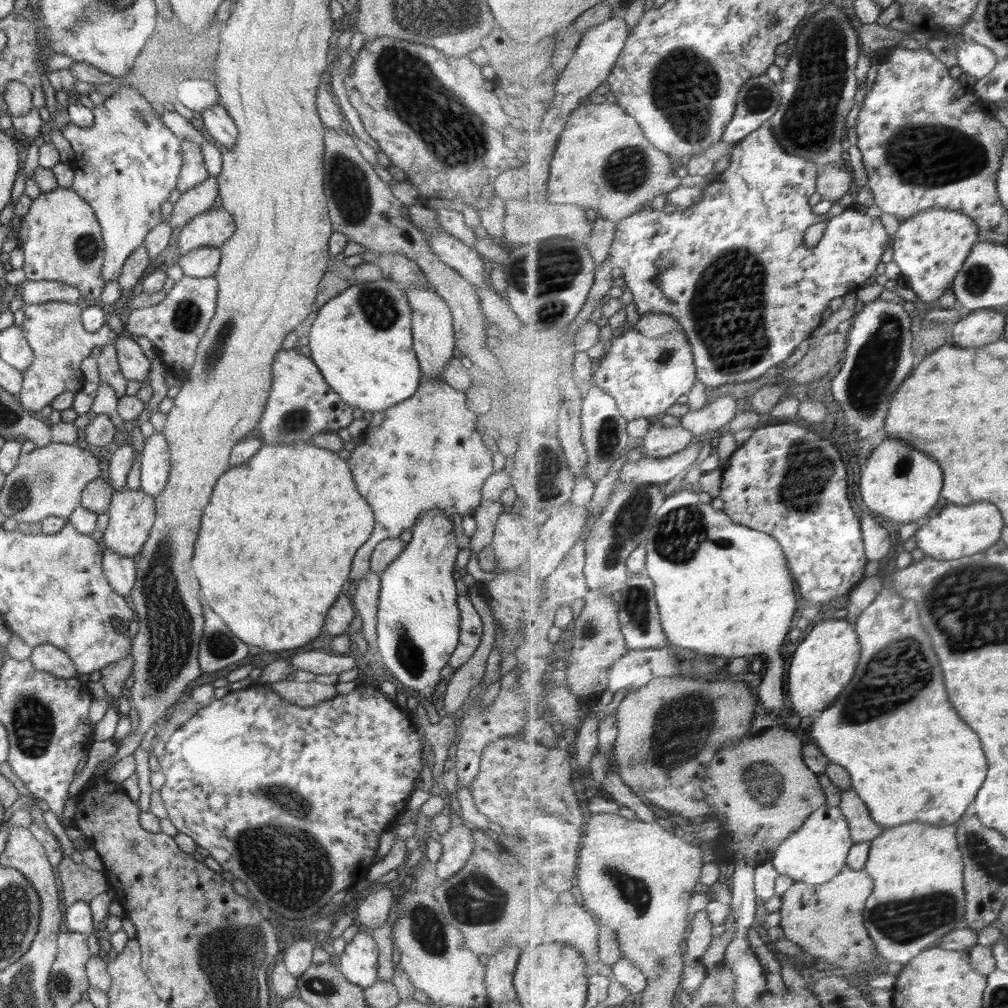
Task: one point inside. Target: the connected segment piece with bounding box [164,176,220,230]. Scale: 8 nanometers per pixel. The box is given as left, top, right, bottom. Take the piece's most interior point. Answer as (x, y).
(204, 196)

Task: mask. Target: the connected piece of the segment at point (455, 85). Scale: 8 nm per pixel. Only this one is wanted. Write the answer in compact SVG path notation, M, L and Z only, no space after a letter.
M380 36L376 37L370 41L365 41L358 55L353 58L352 63L352 73L350 75L344 74L343 84L346 90L348 101L359 113L360 120L364 126L364 130L369 134L369 136L374 140L374 143L380 147L380 150L388 156L391 160L393 166L398 166L400 170L405 172L412 186L418 188L418 198L420 203L424 207L430 209L452 209L455 211L464 210L466 206L477 206L478 199L480 198L480 190L484 184L492 182L498 174L502 174L504 170L508 168L516 168L516 166L522 166L524 164L524 150L520 148L520 136L516 136L518 132L512 128L508 128L502 120L506 120L508 116L502 112L500 108L500 100L494 96L494 86L492 86L491 81L488 81L482 74L480 74L482 67L470 60L468 56L466 57L454 57L446 55L436 48L428 48L423 44L412 43L407 40L400 40L398 38L390 36Z

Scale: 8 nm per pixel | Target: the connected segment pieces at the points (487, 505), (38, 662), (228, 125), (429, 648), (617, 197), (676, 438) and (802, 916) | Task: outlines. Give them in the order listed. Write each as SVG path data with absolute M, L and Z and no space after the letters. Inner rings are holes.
M507 501L481 502L473 514L476 520L476 531L471 537L469 545L473 552L479 554L482 548L486 548L488 544L491 544L498 517L510 505Z
M52 644L34 646L29 659L36 670L53 674L60 679L72 678L77 674L72 659Z
M218 103L208 110L204 109L201 114L205 133L209 139L220 148L231 150L236 144L239 132L234 120L226 112L226 108L222 108L221 104Z
M430 509L426 511L426 513L416 521L416 524L412 525L411 535L412 538L406 543L406 547L402 549L402 552L400 552L391 564L388 564L387 569L380 575L381 587L377 610L377 644L379 648L378 651L383 658L386 668L397 678L402 689L410 688L417 692L421 697L420 700L424 703L424 708L427 711L426 714L430 722L437 725L438 722L444 721L444 715L435 710L435 706L432 704L432 696L440 682L440 671L446 666L450 655L452 655L452 652L454 652L454 649L458 646L458 639L460 636L460 612L457 604L458 591L456 590L456 584L454 583L456 580L454 580L453 574L456 570L456 555L460 552L460 548L458 547L458 542L455 537L456 534L454 533L454 523L452 523L450 517L446 515L442 509Z
M618 102L590 103L577 108L562 138L564 140L560 142L560 148L556 152L556 160L552 164L552 178L550 178L549 200L554 204L593 208L607 219L619 223L630 215L648 208L649 203L656 196L669 195L682 184L682 178L676 175L677 168L674 168L675 158L656 147L645 135L639 120L626 112Z
M659 418L654 420L650 433L643 439L645 455L656 459L675 456L696 442L695 435L682 424L666 428Z
M850 866L844 868L830 883L816 886L797 881L782 897L783 906L780 913L783 920L781 927L785 936L800 946L805 953L815 956L823 965L835 964L839 966L839 971L842 974L851 971L865 972L867 969L873 968L878 961L882 960L879 945L872 939L865 924L867 903L874 891L875 880L870 876L870 873L866 869L856 870Z

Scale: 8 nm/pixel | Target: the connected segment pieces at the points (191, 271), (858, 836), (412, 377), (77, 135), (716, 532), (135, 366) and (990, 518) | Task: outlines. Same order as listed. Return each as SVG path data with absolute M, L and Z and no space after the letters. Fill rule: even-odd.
M200 247L182 254L177 264L186 276L208 278L215 275L220 259L219 248Z
M854 789L844 791L840 806L851 824L852 838L856 843L878 839L888 829L876 822L869 804Z
M382 278L372 282L360 281L357 284L345 288L340 294L330 298L330 300L317 311L317 317L312 323L312 330L309 332L309 346L311 350L310 358L320 369L325 381L332 387L332 390L338 393L340 398L353 409L360 408L360 410L373 412L378 416L380 412L410 398L416 392L416 389L418 389L418 385L420 384L421 370L419 369L419 362L413 349L412 308L410 308L410 304L408 304L404 292L396 286L396 283L393 283L390 280Z
M132 80L117 83L116 91L110 98L105 98L104 103L94 105L91 109L94 124L90 128L80 128L72 122L60 128L74 151L74 157L68 162L74 170L71 188L92 207L101 227L105 244L102 261L102 280L105 284L118 280L124 261L144 244L148 232L162 222L161 204L168 200L171 191L176 188L183 163L181 140L162 124L160 117L156 118L156 110L134 90Z
M697 487L683 488L684 492L678 492L670 495L663 508L659 510L656 526L652 528L649 534L647 558L647 574L655 581L657 586L657 598L660 606L660 614L663 617L664 630L667 632L669 640L673 644L678 644L682 648L693 649L699 654L710 654L710 656L736 657L750 656L750 654L766 654L772 650L780 650L782 644L786 642L792 626L794 626L794 618L796 618L796 610L798 610L798 594L796 594L796 584L794 578L790 574L790 560L787 553L784 552L784 546L776 540L775 536L762 532L760 529L750 528L748 525L740 524L735 521L725 510L716 510L711 504L702 502L700 498L701 492Z
M128 334L118 336L115 342L118 365L126 380L148 380L150 360L145 356L136 338Z
M979 502L968 506L954 504L940 510L938 516L929 518L914 535L917 544L927 555L940 560L958 560L981 552L998 544L1003 539L1007 521L1000 508L992 502Z

